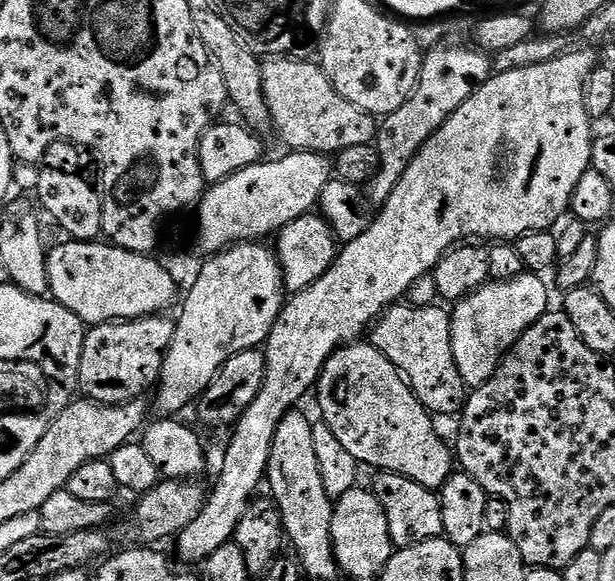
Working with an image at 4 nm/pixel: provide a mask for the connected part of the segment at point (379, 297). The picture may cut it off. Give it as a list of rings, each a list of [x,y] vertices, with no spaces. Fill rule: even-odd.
[[[584,47],[579,49],[578,52],[566,50],[561,55],[556,56],[554,60],[539,62],[539,66],[527,66],[523,70],[507,70],[506,72],[490,75],[489,81],[486,84],[480,84],[471,94],[471,98],[467,98],[467,102],[463,102],[463,106],[459,106],[459,110],[455,110],[455,114],[451,114],[451,118],[447,118],[445,125],[422,146],[417,157],[411,162],[411,166],[407,166],[407,174],[403,174],[403,178],[399,178],[399,186],[395,186],[395,190],[391,190],[391,198],[387,198],[385,205],[374,215],[373,222],[368,230],[363,234],[359,234],[359,238],[355,238],[350,244],[344,245],[338,251],[336,258],[333,259],[333,265],[327,270],[327,274],[323,274],[323,278],[319,278],[301,292],[292,293],[284,301],[279,318],[275,322],[275,326],[271,326],[271,334],[263,345],[265,354],[263,386],[259,390],[255,402],[251,402],[251,406],[247,406],[247,410],[239,417],[236,424],[232,425],[231,433],[233,432],[233,437],[230,438],[229,445],[225,448],[225,457],[221,460],[221,473],[218,474],[213,488],[211,484],[211,491],[208,493],[203,510],[199,510],[199,518],[195,518],[195,522],[191,522],[191,526],[187,526],[187,530],[183,530],[175,538],[177,552],[187,563],[193,564],[196,560],[197,563],[205,561],[208,556],[215,554],[215,550],[219,550],[219,546],[230,543],[236,537],[239,522],[243,518],[245,511],[248,510],[251,501],[258,495],[257,487],[260,484],[262,487],[269,471],[271,442],[275,438],[275,430],[279,430],[279,422],[283,422],[286,414],[294,411],[300,405],[297,403],[308,392],[310,395],[316,389],[317,379],[321,376],[323,366],[329,360],[329,355],[332,352],[336,352],[339,348],[344,348],[346,344],[360,341],[364,337],[361,335],[364,332],[366,335],[370,325],[380,320],[381,315],[387,309],[392,308],[394,304],[404,301],[408,297],[409,291],[424,276],[430,275],[436,269],[437,263],[444,258],[450,248],[460,245],[462,242],[476,241],[473,240],[476,236],[481,239],[478,240],[481,242],[516,242],[521,236],[526,236],[528,232],[544,232],[552,229],[554,222],[560,216],[566,215],[570,211],[569,203],[579,186],[579,180],[583,178],[585,172],[590,171],[593,162],[593,142],[595,139],[595,131],[593,132],[594,121],[591,119],[585,105],[585,77],[590,76],[594,68],[598,67],[599,60],[597,60],[596,54],[593,53],[596,51],[592,47]]]

